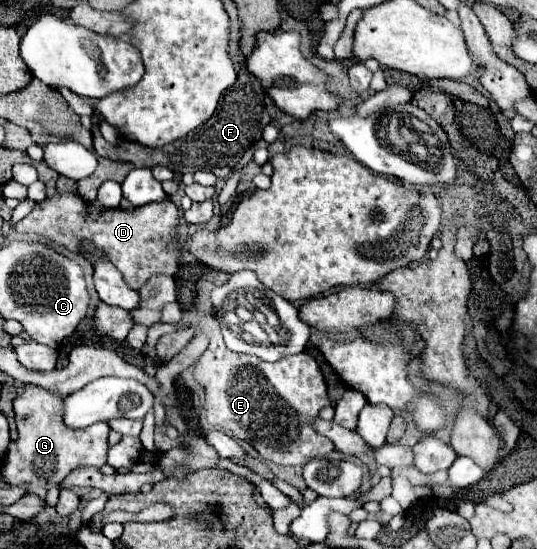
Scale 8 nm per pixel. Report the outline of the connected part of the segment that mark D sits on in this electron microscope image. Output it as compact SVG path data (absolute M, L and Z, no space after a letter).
M56 192L52 198L46 198L34 206L34 210L16 224L18 232L38 232L70 250L80 250L80 240L90 240L98 248L106 252L110 262L122 272L126 282L140 290L142 284L150 278L150 274L170 274L174 276L178 270L178 252L170 242L176 236L180 210L170 202L150 202L134 212L126 212L120 208L104 210L98 216L92 216L88 204L74 192Z

